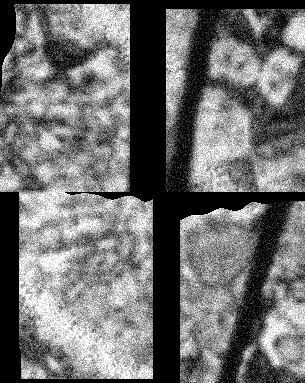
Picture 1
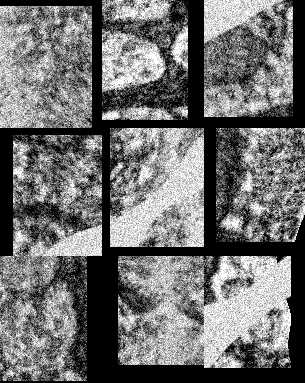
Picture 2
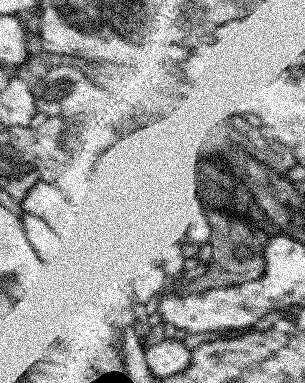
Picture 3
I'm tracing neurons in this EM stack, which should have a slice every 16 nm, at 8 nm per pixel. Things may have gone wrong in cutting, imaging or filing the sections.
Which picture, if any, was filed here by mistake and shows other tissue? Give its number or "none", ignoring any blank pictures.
3

